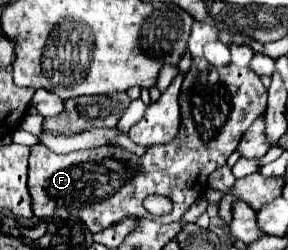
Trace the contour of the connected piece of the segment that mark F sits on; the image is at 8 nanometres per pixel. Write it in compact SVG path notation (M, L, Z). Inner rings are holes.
M233 44L233 64L219 68L209 74L205 72L203 78L195 76L185 76L183 86L181 86L181 132L177 138L169 144L161 146L151 146L143 156L131 154L129 150L113 144L105 144L99 148L91 150L77 150L69 154L55 154L43 144L31 146L31 156L29 156L29 192L33 198L33 212L37 218L45 216L77 216L93 234L105 230L111 224L117 224L123 216L143 216L149 220L155 220L163 224L163 220L175 220L179 222L183 214L195 204L197 198L203 196L207 190L207 178L211 172L217 168L225 166L227 158L231 152L235 152L235 146L239 144L241 134L235 138L235 132L247 130L251 126L251 114L265 114L267 108L267 90L261 84L259 76L255 76L249 68L249 60L253 56L253 50L249 44ZM149 194L163 194L173 200L173 212L167 216L153 216L143 208L143 200Z

